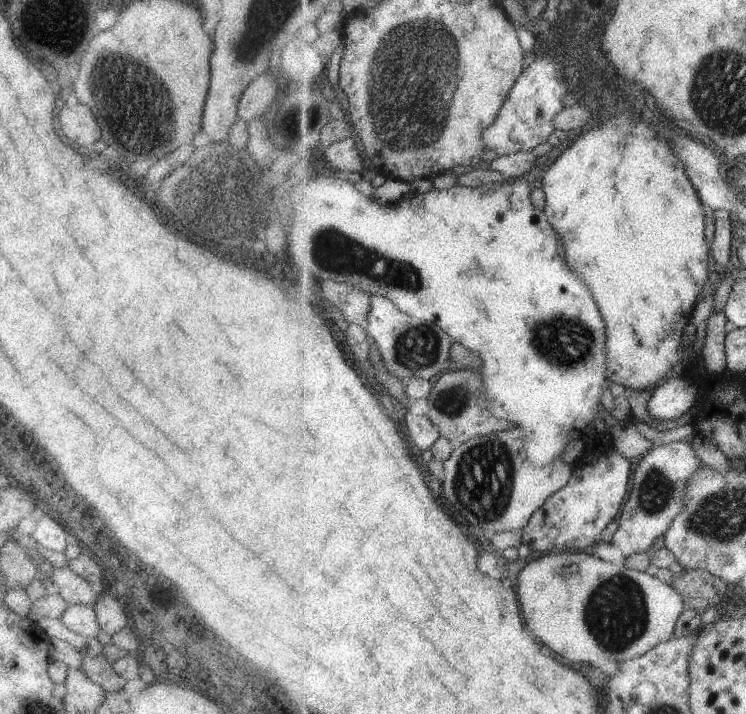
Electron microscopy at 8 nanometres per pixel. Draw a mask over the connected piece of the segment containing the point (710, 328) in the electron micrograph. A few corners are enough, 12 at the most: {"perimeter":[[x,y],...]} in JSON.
{"perimeter":[[726,311],[713,312],[702,348],[709,374],[728,369]]}

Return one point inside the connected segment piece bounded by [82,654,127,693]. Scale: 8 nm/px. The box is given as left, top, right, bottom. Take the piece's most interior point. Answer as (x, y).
(98, 668)

